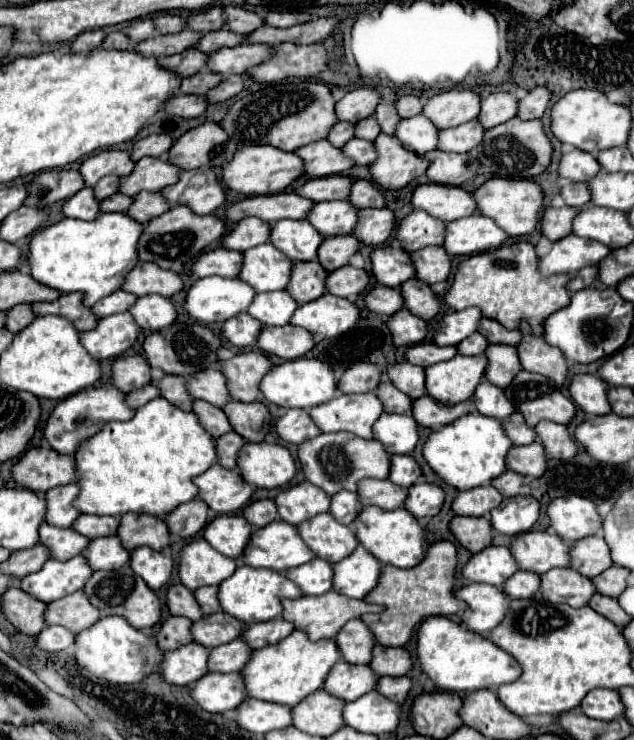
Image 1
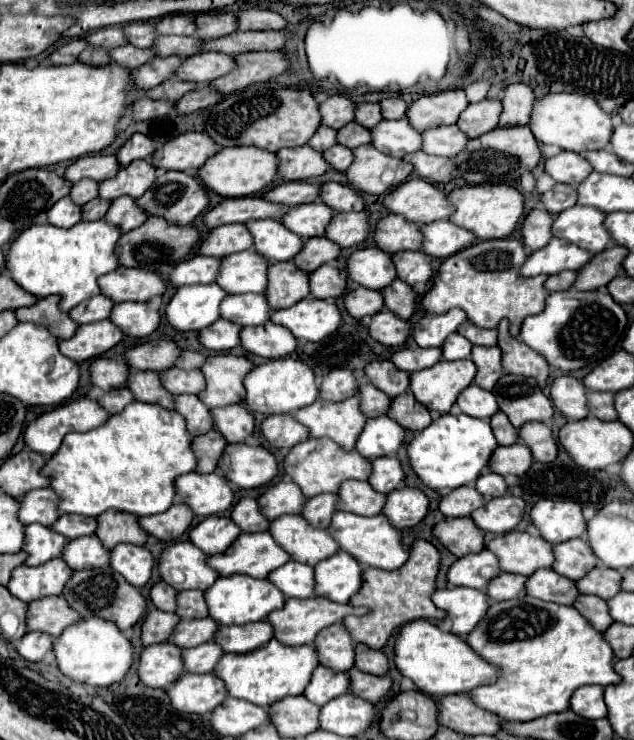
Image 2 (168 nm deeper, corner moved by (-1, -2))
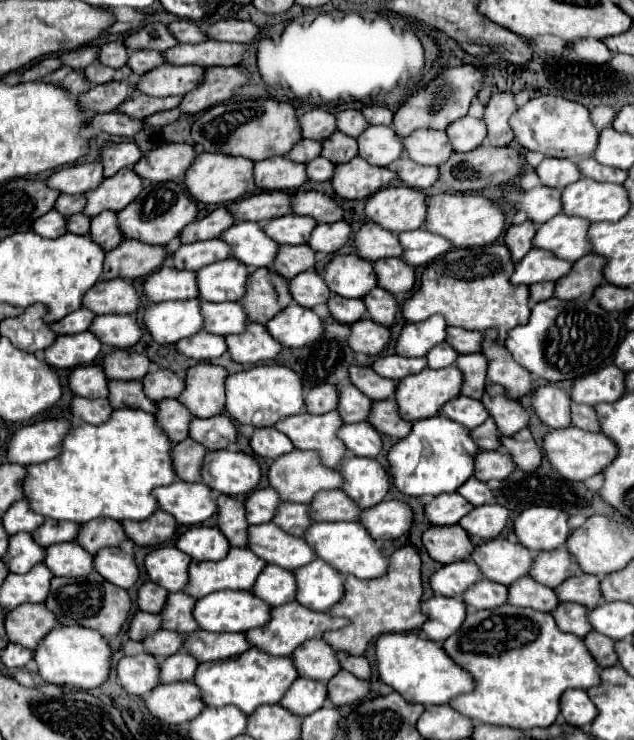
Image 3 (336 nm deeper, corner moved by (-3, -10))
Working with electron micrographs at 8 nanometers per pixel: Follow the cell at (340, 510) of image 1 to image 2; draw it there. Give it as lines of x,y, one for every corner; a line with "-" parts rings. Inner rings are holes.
319,494
319,496
313,496
311,500
307,500
303,516
313,526
327,528
327,526
331,526
331,518
333,518
333,514
337,510
337,502
339,502
337,494

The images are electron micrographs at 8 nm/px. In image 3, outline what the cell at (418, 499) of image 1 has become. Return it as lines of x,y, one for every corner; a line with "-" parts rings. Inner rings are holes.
383,500
381,504
361,512
361,524
373,540
395,540
411,528
413,512
405,502

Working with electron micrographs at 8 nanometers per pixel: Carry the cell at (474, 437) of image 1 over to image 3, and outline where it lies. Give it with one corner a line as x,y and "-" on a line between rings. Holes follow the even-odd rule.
445,416
417,420
413,422
409,436
397,440
387,452
393,486
409,496
437,496
443,492
455,492
473,476
473,456
477,452
477,444
471,440
469,430
461,424
455,424

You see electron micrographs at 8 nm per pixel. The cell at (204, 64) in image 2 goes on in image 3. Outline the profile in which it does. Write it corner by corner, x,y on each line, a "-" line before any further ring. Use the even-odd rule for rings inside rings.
163,64
161,68
153,68
153,72
145,72
137,80
137,90
147,96
185,96
189,90
197,88
203,80
203,70
197,66
173,66

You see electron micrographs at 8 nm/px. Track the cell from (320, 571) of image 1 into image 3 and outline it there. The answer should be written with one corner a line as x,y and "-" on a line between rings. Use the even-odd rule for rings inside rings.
265,566
263,572
257,576
251,592
265,600
269,606
287,604
289,600
295,600
295,578
289,570
283,570
279,566

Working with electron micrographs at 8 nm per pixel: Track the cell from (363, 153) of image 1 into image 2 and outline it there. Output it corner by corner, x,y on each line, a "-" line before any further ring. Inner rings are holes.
335,144
333,148
329,148
327,152
323,152
323,156
339,172
345,172
351,166
351,162
353,162
353,150
343,148
341,144

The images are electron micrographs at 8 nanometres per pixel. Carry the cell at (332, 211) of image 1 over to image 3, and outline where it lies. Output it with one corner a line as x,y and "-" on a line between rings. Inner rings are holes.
287,214
281,218
273,218
263,228
263,232
271,236
271,240
277,240
277,244
305,244
315,226
317,222
309,216

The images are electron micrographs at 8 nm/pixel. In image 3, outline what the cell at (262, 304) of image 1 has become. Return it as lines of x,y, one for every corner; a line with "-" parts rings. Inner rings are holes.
201,304
201,314
205,316
205,330
229,336
229,334
241,334
247,324
247,316
241,308
241,304

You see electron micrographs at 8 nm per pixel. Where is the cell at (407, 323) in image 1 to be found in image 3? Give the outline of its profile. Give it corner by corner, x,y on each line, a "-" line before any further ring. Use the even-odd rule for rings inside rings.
361,318
351,324
351,336
347,340
349,348
353,348
355,354
379,354
387,342
389,342
389,328
375,324
369,318

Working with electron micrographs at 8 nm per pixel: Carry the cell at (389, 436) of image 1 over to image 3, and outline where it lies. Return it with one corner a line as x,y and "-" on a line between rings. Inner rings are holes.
369,422
343,424
337,432
337,438
345,444
345,448
355,456
375,458
381,452
381,434

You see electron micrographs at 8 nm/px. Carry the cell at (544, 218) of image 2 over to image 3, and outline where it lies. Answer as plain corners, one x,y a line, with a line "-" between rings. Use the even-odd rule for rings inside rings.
531,220
519,224
519,226
511,226
507,232
505,232
505,246
509,248
511,256
513,256
513,262
519,262
531,248
531,240
535,236
535,224

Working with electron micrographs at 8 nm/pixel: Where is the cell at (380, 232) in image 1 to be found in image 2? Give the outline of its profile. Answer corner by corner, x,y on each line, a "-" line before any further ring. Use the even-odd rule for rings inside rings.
341,212
337,214
325,234
329,240
341,244
343,248
359,246
369,236
369,216
367,212

